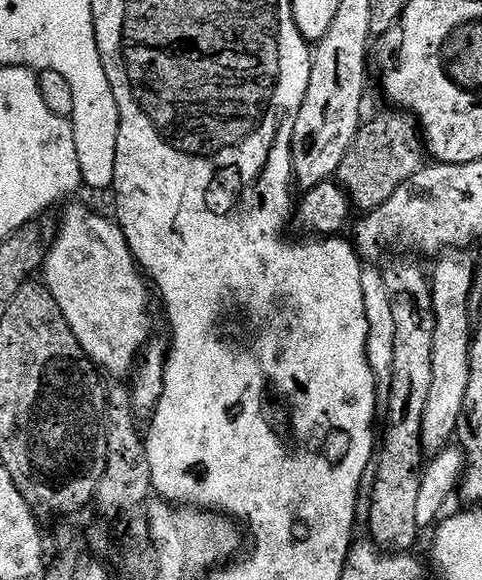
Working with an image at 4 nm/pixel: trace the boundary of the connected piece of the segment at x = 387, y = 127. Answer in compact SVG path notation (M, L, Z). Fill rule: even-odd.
M388 110L375 116L371 121L366 120L361 125L355 141L348 149L348 153L341 159L337 172L338 184L342 186L344 192L350 198L350 204L356 210L357 208L363 209L359 211L370 211L384 205L401 183L419 173L425 165L425 160L423 161L425 147L415 119L401 111Z

